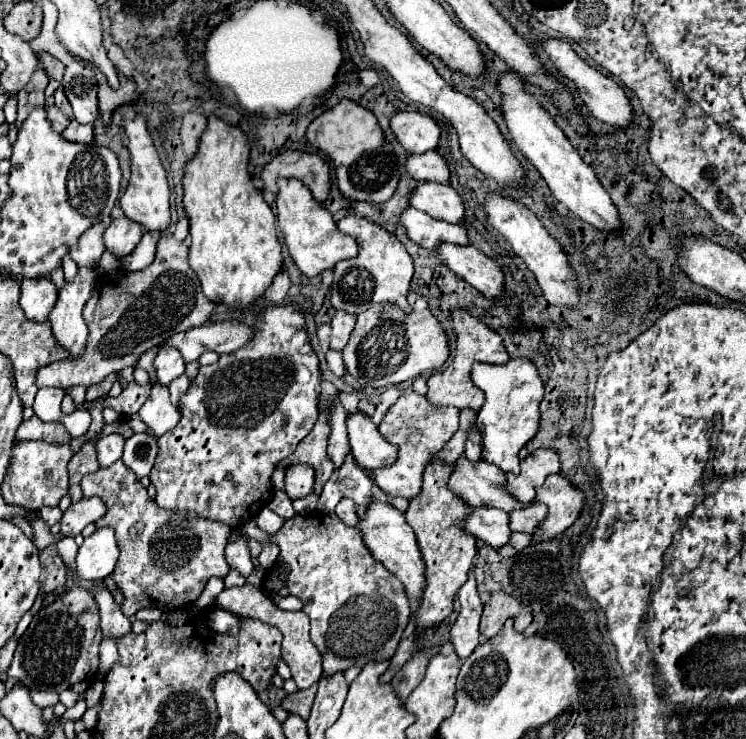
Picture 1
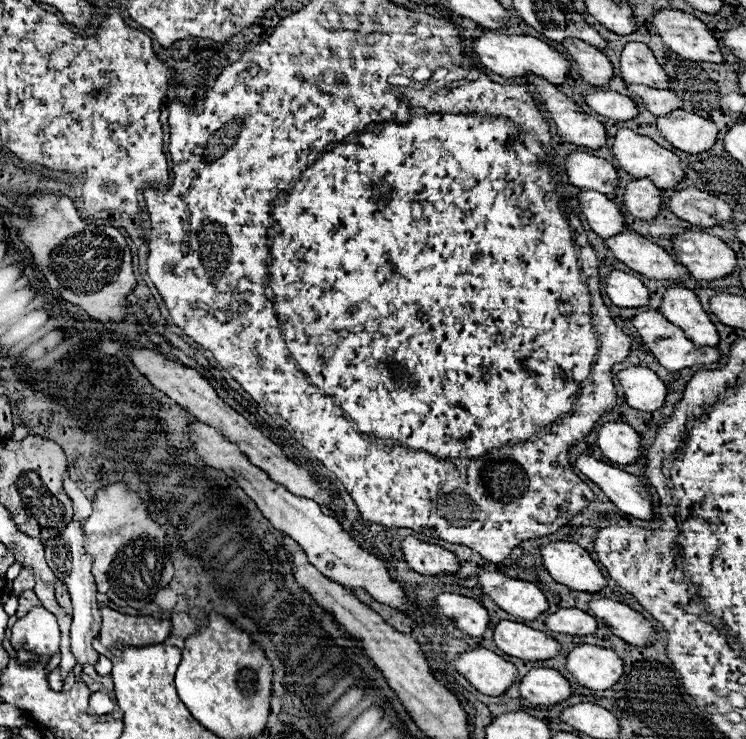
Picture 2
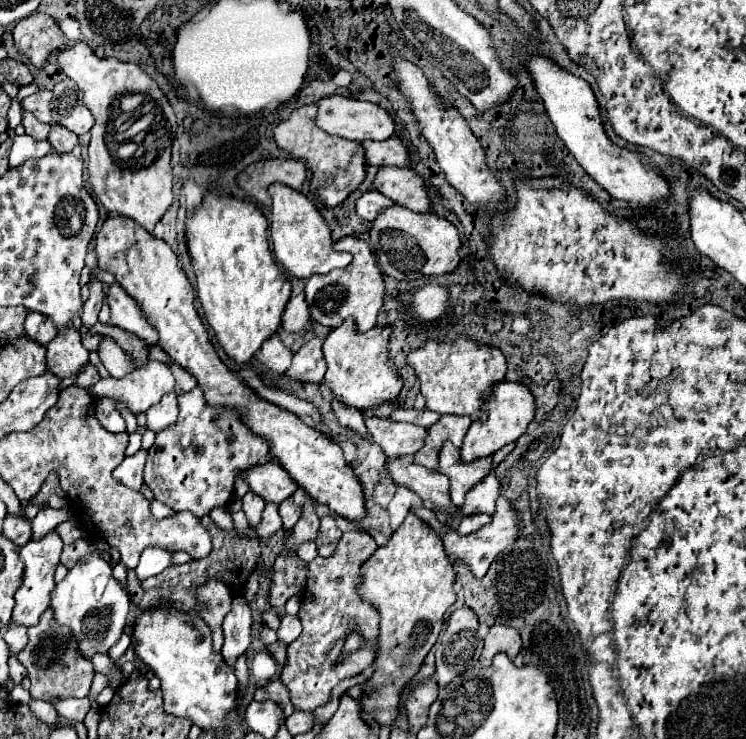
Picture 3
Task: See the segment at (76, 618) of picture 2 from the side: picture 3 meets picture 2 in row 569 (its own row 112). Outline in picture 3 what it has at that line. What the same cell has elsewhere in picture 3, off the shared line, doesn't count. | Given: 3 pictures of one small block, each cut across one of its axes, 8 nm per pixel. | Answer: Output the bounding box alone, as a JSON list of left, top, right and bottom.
[50,80,94,136]

